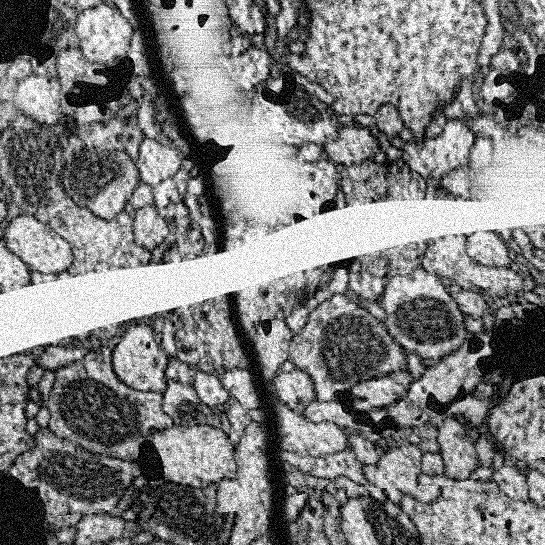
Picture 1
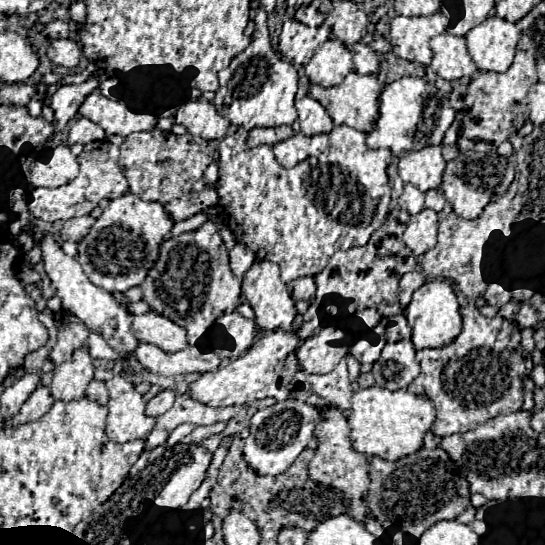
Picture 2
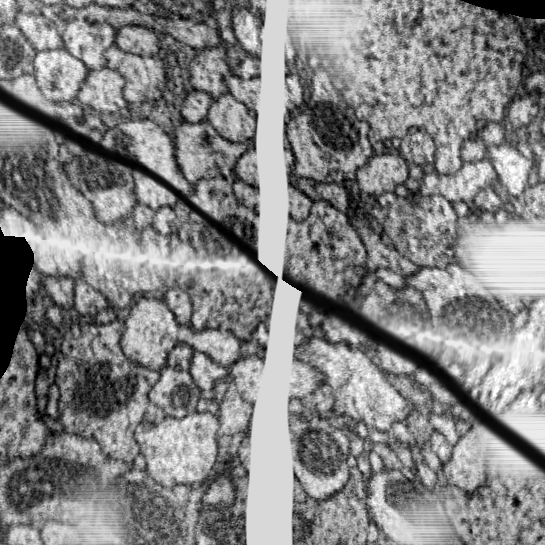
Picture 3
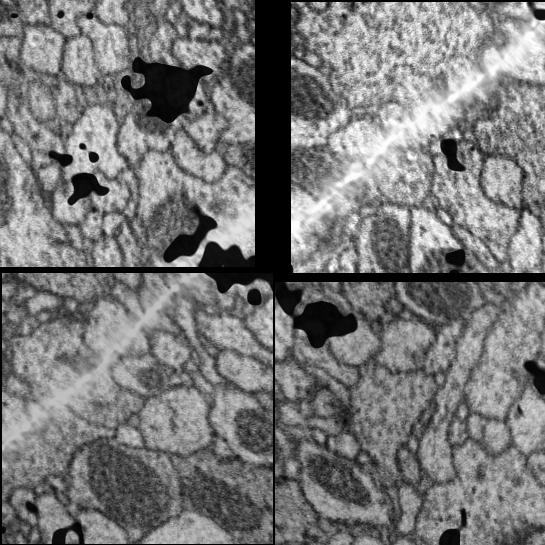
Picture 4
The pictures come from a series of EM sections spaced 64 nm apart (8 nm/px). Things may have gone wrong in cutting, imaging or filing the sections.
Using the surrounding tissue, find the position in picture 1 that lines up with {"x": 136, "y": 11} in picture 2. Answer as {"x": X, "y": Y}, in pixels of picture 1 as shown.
{"x": 432, "y": 35}

